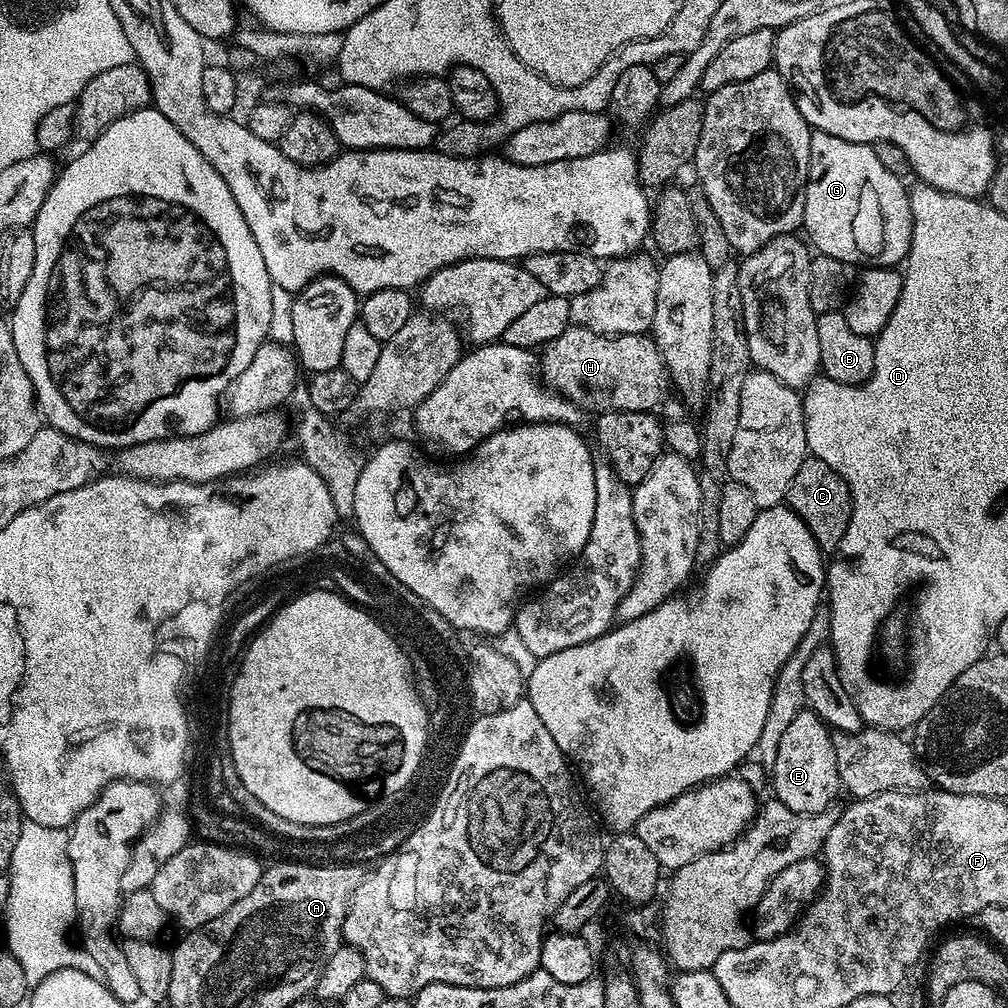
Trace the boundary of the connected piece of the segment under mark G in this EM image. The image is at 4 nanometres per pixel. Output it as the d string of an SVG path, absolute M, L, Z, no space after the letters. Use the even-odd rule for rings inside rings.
M813 131L810 138L810 166L808 167L808 181L804 187L806 202L804 203L803 231L808 231L807 239L811 247L817 253L830 255L833 258L841 259L842 262L851 266L871 266L873 268L890 268L900 266L908 259L908 251L912 245L912 215L910 214L910 202L908 201L909 189L880 161L877 149L871 144L859 144L858 142L846 142L842 138L834 138L834 134Z

